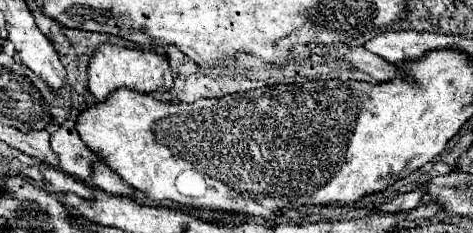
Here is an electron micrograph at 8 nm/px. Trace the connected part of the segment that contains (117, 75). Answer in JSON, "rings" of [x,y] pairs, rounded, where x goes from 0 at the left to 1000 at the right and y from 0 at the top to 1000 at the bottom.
{"rings":[[[220,185],[220,193],[207,193],[199,245],[190,253],[186,382],[203,416],[203,433],[211,433],[211,442],[224,433],[233,416],[233,399],[241,399],[249,382],[321,399],[321,391],[338,391],[351,365],[359,365],[359,348],[351,339],[355,330],[351,305],[359,305],[351,253],[342,253],[338,236],[330,236],[321,219],[292,219],[292,210],[266,210],[254,193]]]}

